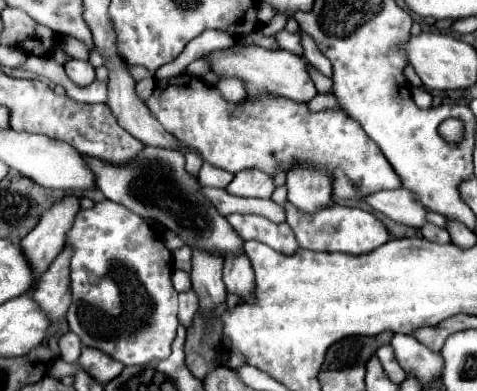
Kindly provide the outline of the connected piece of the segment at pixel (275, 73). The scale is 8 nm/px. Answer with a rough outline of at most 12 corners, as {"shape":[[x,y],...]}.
{"shape":[[261,46],[207,54],[219,76],[247,94],[309,102],[307,60]]}

